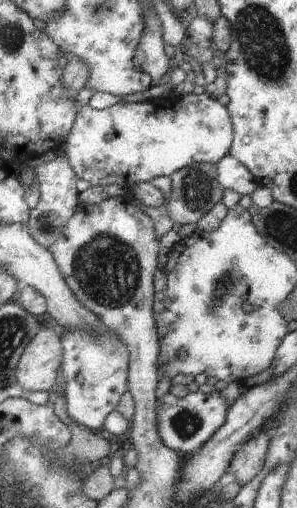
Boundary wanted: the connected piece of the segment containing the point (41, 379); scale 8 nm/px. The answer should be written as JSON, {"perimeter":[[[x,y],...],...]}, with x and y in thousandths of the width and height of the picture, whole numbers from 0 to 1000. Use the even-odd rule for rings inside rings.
{"perimeter":[[[141,642],[57,715],[54,754],[108,774],[178,772],[209,719],[209,693],[205,652]]]}

